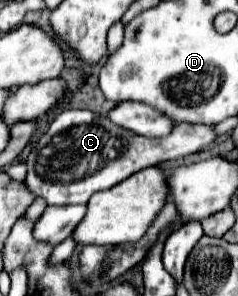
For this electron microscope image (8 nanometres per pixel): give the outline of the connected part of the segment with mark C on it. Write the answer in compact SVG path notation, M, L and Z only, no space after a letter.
M71 109L57 115L31 149L23 183L35 197L45 199L47 205L85 205L93 193L111 189L145 167L157 167L165 161L203 151L215 143L217 137L211 125L177 123L169 137L149 139L117 127L97 113Z

